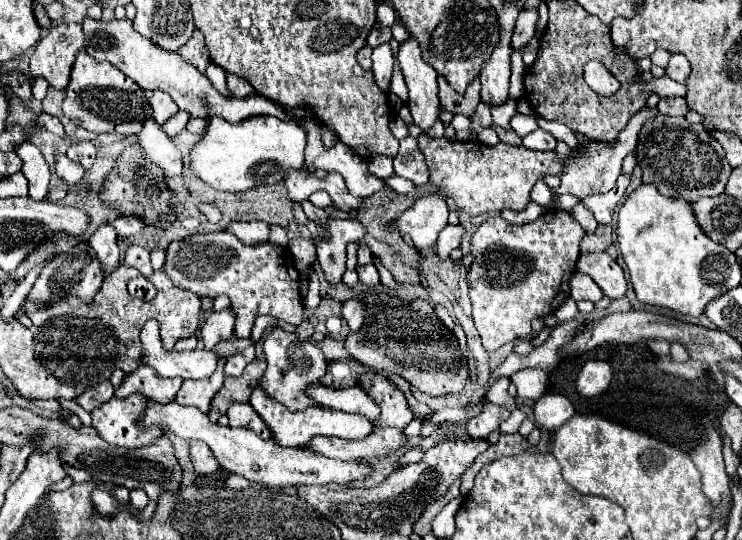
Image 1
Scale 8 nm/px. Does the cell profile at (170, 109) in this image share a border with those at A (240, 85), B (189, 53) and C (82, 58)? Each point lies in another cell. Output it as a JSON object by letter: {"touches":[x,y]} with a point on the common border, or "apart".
{"A":"apart","B":"apart","C":{"touches":[149,105]}}

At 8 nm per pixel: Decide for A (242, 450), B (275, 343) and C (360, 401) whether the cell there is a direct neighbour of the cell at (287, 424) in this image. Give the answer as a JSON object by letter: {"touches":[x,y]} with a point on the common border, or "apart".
{"A":{"touches":[287,445]},"B":{"touches":[281,403]},"C":{"touches":[346,411]}}

